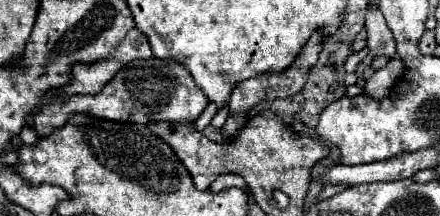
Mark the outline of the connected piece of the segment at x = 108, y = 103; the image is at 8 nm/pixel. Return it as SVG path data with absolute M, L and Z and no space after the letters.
M152 57L122 67L112 79L112 83L108 83L98 95L74 95L68 101L56 97L50 105L44 105L44 109L34 117L34 129L38 137L48 137L54 129L64 127L64 123L68 123L68 119L76 113L86 113L96 119L118 123L194 123L206 109L206 105L206 95L200 91L190 71L182 63L176 63L174 59L164 61Z

